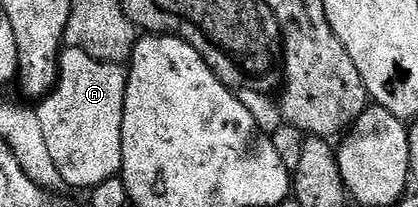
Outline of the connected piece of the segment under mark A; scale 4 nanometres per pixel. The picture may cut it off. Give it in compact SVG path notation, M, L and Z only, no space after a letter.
M62 48L57 63L57 83L53 91L40 98L36 106L39 124L43 127L43 140L59 167L59 175L66 186L92 191L99 183L118 176L123 159L123 107L127 91L127 73L122 66L100 61L82 49Z

